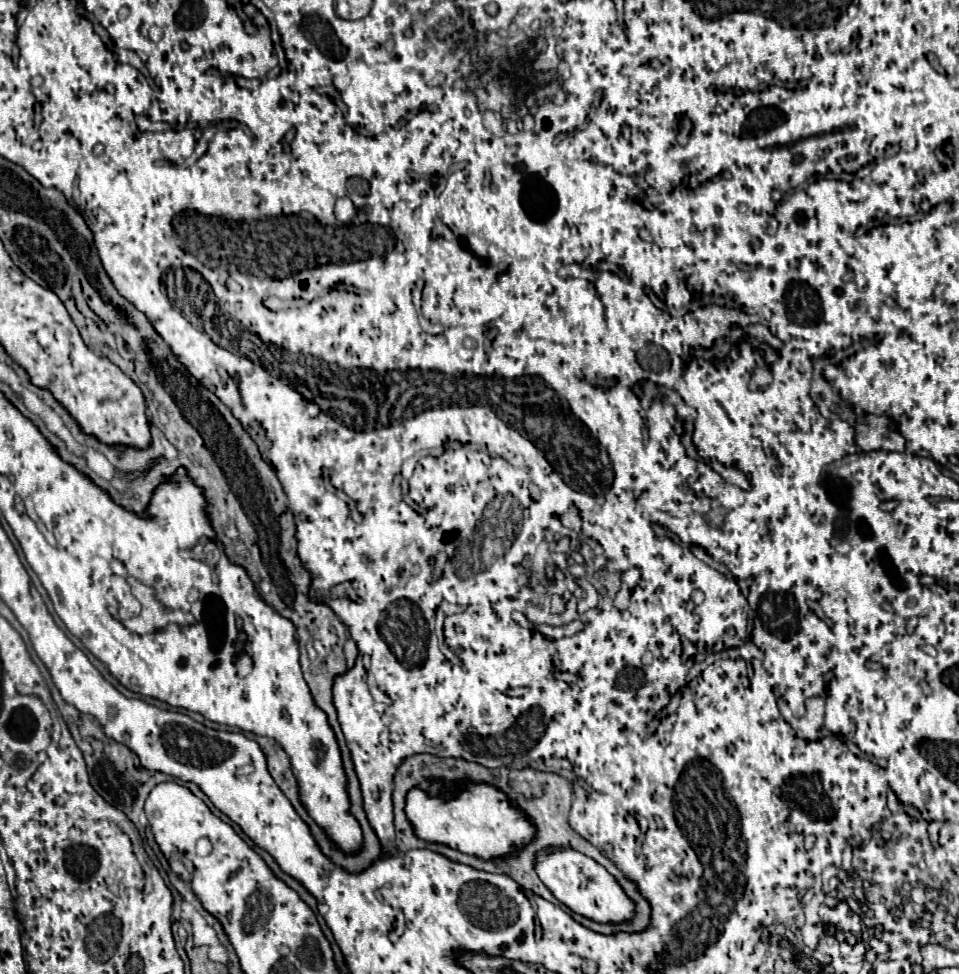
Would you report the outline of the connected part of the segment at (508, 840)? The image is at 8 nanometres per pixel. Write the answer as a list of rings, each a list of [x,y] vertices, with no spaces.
[[[470,782],[456,796],[440,794],[436,798],[428,796],[420,788],[412,788],[406,794],[406,818],[414,830],[414,836],[426,836],[426,842],[440,842],[482,860],[508,858],[532,842],[536,834],[528,814],[510,806],[510,800],[502,790],[484,782]]]

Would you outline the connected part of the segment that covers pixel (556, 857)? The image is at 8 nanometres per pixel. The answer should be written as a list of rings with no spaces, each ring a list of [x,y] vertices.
[[[552,848],[548,852],[542,852],[536,862],[536,872],[540,880],[548,886],[548,890],[562,902],[566,904],[572,912],[590,918],[600,924],[620,924],[620,922],[630,922],[636,916],[636,904],[634,900],[620,888],[620,884],[614,880],[614,876],[596,860],[564,850],[564,848]]]

